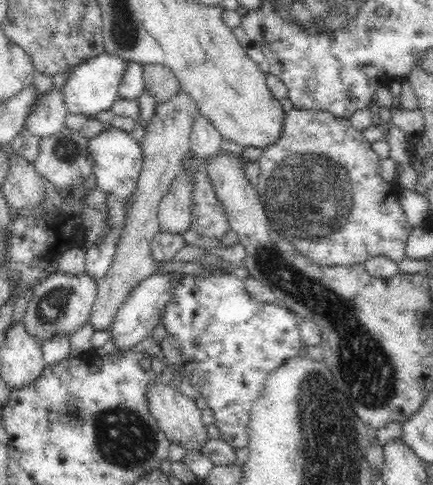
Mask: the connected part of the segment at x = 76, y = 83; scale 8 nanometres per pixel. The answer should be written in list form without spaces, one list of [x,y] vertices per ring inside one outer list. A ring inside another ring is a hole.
[[[105,51],[101,55],[87,58],[85,62],[75,66],[62,90],[63,100],[68,113],[92,117],[99,111],[107,111],[107,109],[111,108],[118,99],[117,93],[122,83],[127,62],[129,61]]]

